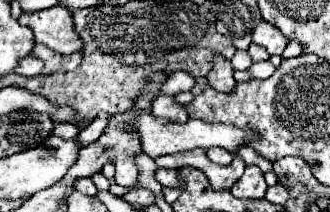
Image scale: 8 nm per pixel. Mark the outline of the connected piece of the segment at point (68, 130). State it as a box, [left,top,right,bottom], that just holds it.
[53,124,79,140]

